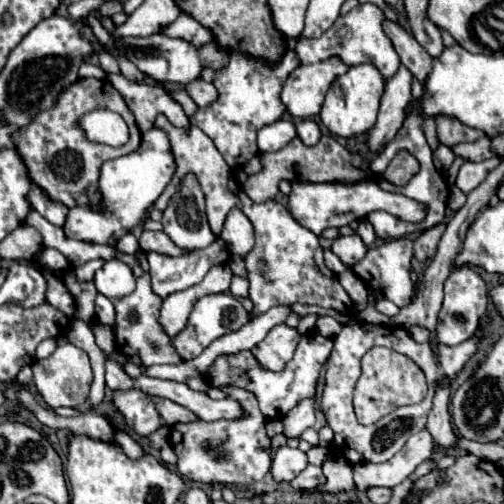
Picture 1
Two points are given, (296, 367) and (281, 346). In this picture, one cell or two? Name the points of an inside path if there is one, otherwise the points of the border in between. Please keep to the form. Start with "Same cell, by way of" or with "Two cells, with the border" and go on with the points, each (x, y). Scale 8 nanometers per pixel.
Two cells, with the border (252, 351), (254, 357), (266, 369), (281, 371), (285, 369), (286, 363), (292, 359), (296, 347), (303, 336)

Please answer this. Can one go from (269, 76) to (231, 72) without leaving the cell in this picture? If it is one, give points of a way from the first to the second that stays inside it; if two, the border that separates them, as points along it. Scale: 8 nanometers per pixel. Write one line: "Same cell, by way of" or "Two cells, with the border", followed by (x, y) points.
Same cell, by way of (262, 70)

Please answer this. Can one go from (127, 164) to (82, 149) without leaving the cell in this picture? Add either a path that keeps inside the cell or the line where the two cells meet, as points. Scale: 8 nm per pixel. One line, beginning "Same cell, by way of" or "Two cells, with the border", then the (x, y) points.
Two cells, with the border (97, 212), (103, 211), (101, 204), (102, 196), (99, 188), (102, 165), (106, 161), (136, 151), (141, 145), (143, 134)

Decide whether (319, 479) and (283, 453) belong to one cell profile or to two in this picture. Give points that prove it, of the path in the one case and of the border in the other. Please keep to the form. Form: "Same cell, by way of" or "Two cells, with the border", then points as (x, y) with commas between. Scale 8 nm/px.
Two cells, with the border (291, 482), (300, 473), (303, 473), (304, 469), (306, 469), (306, 467), (309, 464)

